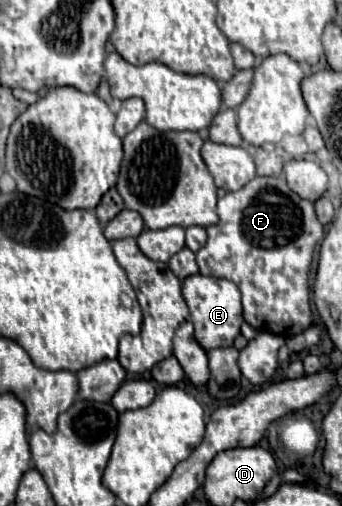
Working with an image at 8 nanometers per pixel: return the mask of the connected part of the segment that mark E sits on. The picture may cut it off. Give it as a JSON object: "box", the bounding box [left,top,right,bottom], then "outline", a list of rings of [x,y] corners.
{"box":[183,275,243,351],"outline":[[[191,275],[183,281],[183,297],[189,307],[191,321],[195,325],[195,339],[201,343],[205,351],[233,345],[233,339],[239,335],[239,327],[243,323],[241,293],[237,291],[235,283],[217,277]]]}

